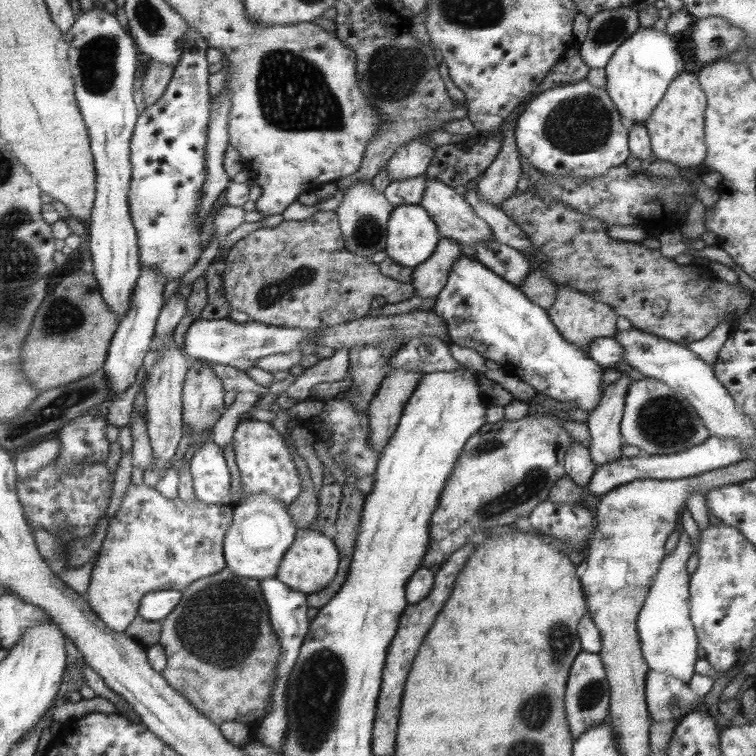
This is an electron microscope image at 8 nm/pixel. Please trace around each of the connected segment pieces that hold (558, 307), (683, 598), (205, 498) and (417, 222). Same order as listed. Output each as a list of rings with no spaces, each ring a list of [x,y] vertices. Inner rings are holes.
[[[557,286],[555,300],[546,310],[562,338],[573,344],[581,353],[588,354],[588,356],[591,342],[599,338],[613,337],[617,332],[615,318],[618,314],[614,309],[610,305],[599,302],[599,300],[593,300],[587,294],[573,290],[573,288]]]
[[[685,532],[680,536],[672,553],[667,555],[663,564],[659,564],[658,572],[651,583],[649,594],[638,612],[638,639],[641,641],[642,656],[646,664],[655,672],[661,671],[687,684],[693,676],[697,662],[697,635],[689,618],[689,575],[685,564],[687,558],[695,550]]]
[[[211,437],[196,449],[188,467],[195,499],[205,504],[227,505],[231,478],[223,459],[223,451],[211,441]]]
[[[401,205],[394,208],[386,229],[386,248],[384,249],[387,257],[394,260],[395,264],[402,265],[404,268],[412,270],[425,263],[435,252],[441,235],[437,230],[436,224],[431,221],[429,214],[419,205]]]

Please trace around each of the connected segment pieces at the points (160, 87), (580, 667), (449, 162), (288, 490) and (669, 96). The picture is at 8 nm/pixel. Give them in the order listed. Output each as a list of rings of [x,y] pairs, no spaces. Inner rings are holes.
[[[153,59],[147,62],[146,67],[144,76],[141,77],[140,91],[143,96],[143,106],[139,108],[140,113],[163,95],[174,70],[171,65],[165,65]]]
[[[582,650],[578,655],[575,655],[567,678],[564,696],[565,710],[568,725],[571,729],[571,740],[575,740],[591,726],[598,726],[609,719],[609,685],[606,678],[606,669],[603,668],[602,657],[598,653]]]
[[[502,124],[495,132],[474,131],[467,138],[456,143],[443,144],[433,150],[429,166],[425,168],[423,176],[427,179],[441,181],[451,188],[460,189],[469,180],[477,179],[482,172],[493,162],[495,155],[501,148]]]
[[[254,418],[237,423],[232,436],[232,450],[234,452],[235,466],[239,470],[240,487],[243,488],[241,489],[241,493],[239,493],[239,497],[237,497],[238,502],[243,502],[247,496],[253,496],[253,494],[259,494],[259,492],[265,492],[267,496],[273,496],[283,506],[288,506],[297,498],[297,494],[301,492],[301,480],[299,480],[297,468],[291,459],[287,440],[289,438],[283,438],[277,430],[271,427],[270,423]]]
[[[679,72],[643,124],[647,129],[650,149],[655,158],[685,168],[702,166],[706,156],[705,110],[706,94],[702,91],[696,74]]]

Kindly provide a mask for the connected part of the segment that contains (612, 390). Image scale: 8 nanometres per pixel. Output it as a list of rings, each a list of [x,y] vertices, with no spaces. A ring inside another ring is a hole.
[[[619,372],[619,378],[603,390],[599,403],[588,414],[586,425],[590,437],[587,450],[596,466],[609,464],[621,457],[619,424],[627,387],[634,377],[627,372]]]

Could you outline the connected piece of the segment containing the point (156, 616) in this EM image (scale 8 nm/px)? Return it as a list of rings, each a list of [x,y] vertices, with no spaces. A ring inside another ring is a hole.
[[[161,589],[147,592],[138,606],[138,615],[143,620],[157,622],[163,620],[179,602],[181,593],[177,589]]]

